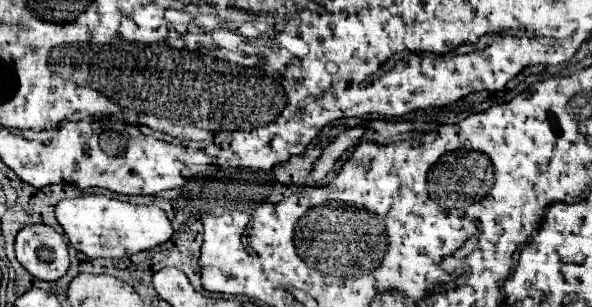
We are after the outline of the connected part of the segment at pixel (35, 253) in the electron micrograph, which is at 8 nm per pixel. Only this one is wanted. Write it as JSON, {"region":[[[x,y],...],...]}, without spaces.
{"region":[[[32,224],[18,232],[16,258],[34,278],[48,282],[62,278],[70,266],[62,234],[46,224]]]}

